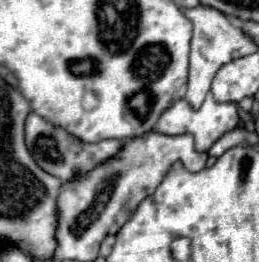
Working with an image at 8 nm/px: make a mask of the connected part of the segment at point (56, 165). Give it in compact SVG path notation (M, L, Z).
M30 112L28 118L26 118L26 146L28 146L32 158L36 160L36 164L42 170L46 170L48 174L60 178L62 182L68 182L76 174L84 174L88 170L92 170L94 166L98 166L100 162L104 162L106 158L114 156L122 148L122 142L102 140L102 142L96 142L96 144L88 144L88 142L82 142L82 140L70 136L66 130L46 122L36 112Z

